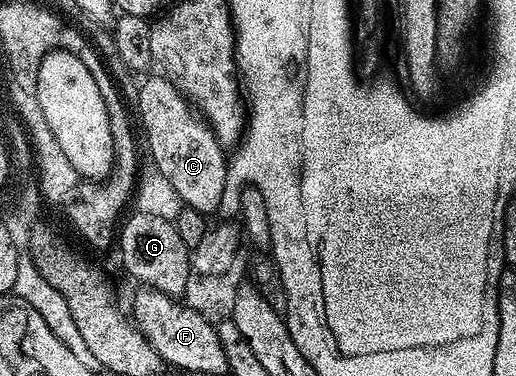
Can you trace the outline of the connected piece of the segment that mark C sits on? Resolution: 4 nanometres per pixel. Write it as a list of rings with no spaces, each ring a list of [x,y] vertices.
[[[164,76],[149,78],[137,90],[137,114],[141,117],[141,126],[145,129],[147,152],[153,157],[155,167],[159,168],[164,179],[171,184],[186,207],[204,216],[211,216],[221,206],[225,198],[227,183],[227,156],[221,141],[213,135],[208,122],[193,108],[192,102],[181,93],[175,83]]]

